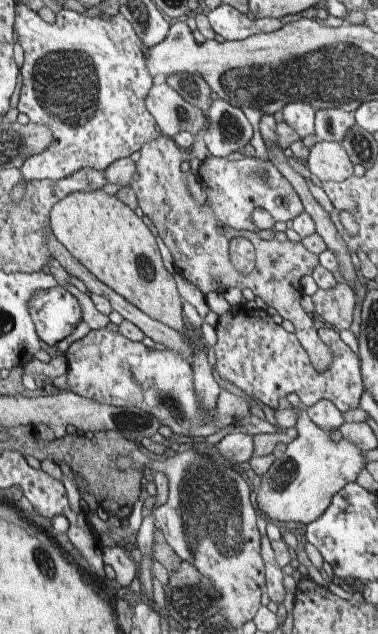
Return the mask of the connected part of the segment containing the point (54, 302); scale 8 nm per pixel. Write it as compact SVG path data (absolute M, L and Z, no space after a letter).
M61 285L35 291L30 301L30 312L40 339L50 347L72 335L82 321L82 309L76 297Z

